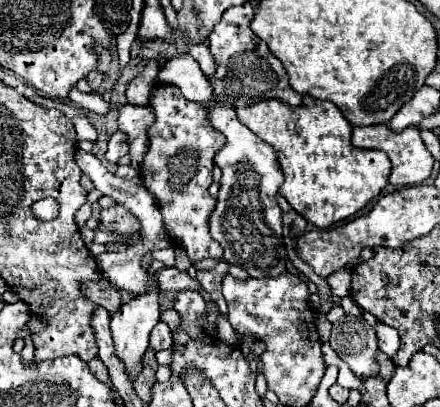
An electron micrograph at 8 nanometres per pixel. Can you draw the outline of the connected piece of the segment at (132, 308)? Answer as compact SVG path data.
M150 273L150 279L152 279L154 287L150 287L148 293L144 293L144 295L132 299L130 303L122 305L118 309L118 313L114 313L114 317L110 321L110 329L112 329L112 339L114 339L116 353L122 359L122 363L126 365L126 369L130 369L130 381L134 381L134 383L138 379L138 373L142 371L142 357L144 357L144 353L148 349L150 331L158 323L158 285L156 285L154 273Z

